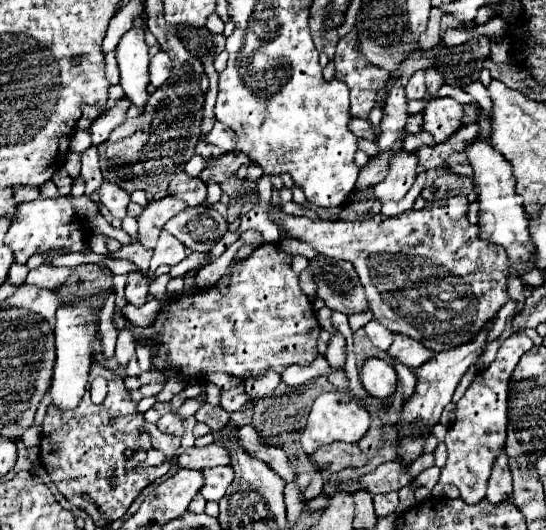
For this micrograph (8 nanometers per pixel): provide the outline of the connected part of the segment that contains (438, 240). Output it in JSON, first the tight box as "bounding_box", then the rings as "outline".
{"bounding_box":[268,196,508,352],"outline":[[[452,196],[432,202],[432,208],[408,210],[400,216],[386,218],[376,216],[364,222],[340,222],[340,220],[310,220],[304,216],[286,214],[280,206],[268,206],[270,218],[278,224],[280,232],[290,238],[298,238],[310,244],[318,254],[348,260],[364,286],[368,306],[374,318],[390,332],[406,334],[426,348],[442,352],[470,342],[476,332],[496,316],[506,304],[506,280],[508,280],[508,254],[502,246],[494,246],[478,236],[478,226],[466,218],[466,196]]]}

